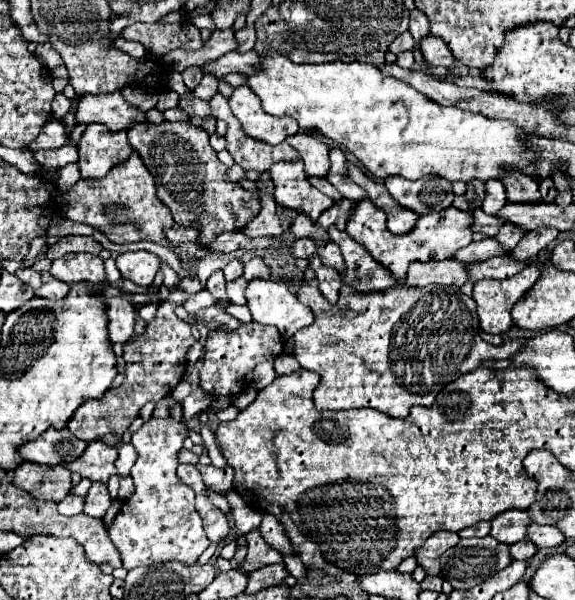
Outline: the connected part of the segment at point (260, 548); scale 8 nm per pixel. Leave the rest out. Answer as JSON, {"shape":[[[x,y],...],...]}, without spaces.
{"shape":[[[252,529],[246,533],[246,541],[248,541],[248,555],[242,563],[242,567],[250,573],[256,571],[262,565],[272,565],[272,563],[282,563],[282,553],[272,551],[266,541],[262,539],[258,529]]]}

